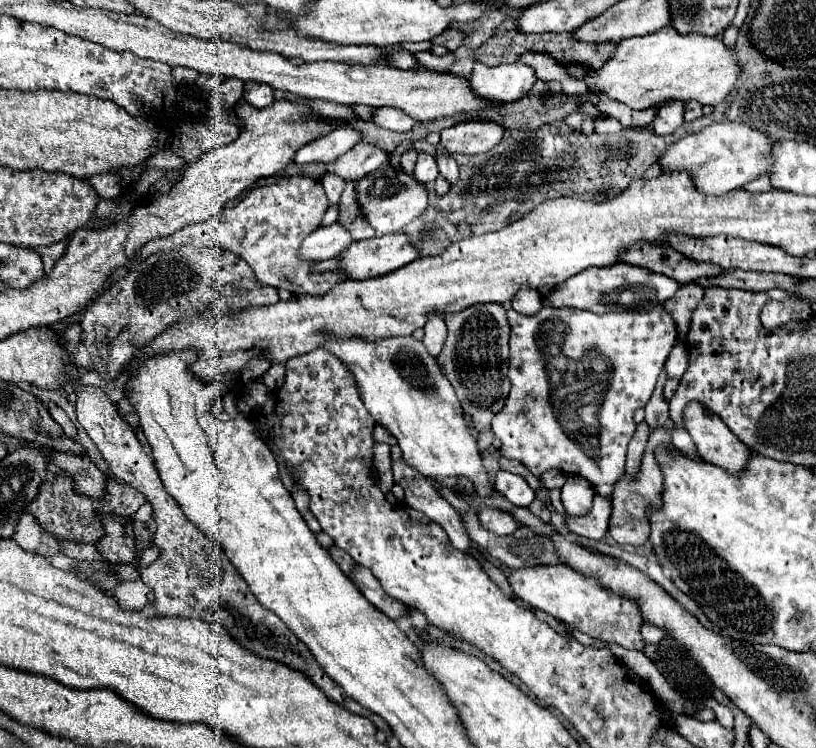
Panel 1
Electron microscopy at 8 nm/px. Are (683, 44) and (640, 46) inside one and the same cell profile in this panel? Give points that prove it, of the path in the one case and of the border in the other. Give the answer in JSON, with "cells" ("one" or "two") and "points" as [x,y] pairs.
{"cells":"one","points":[[662,46]]}

